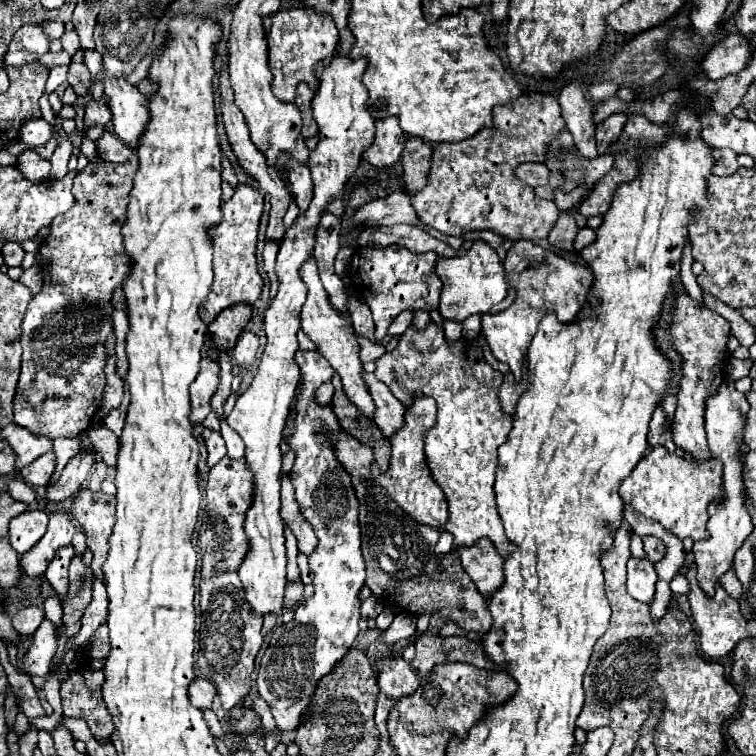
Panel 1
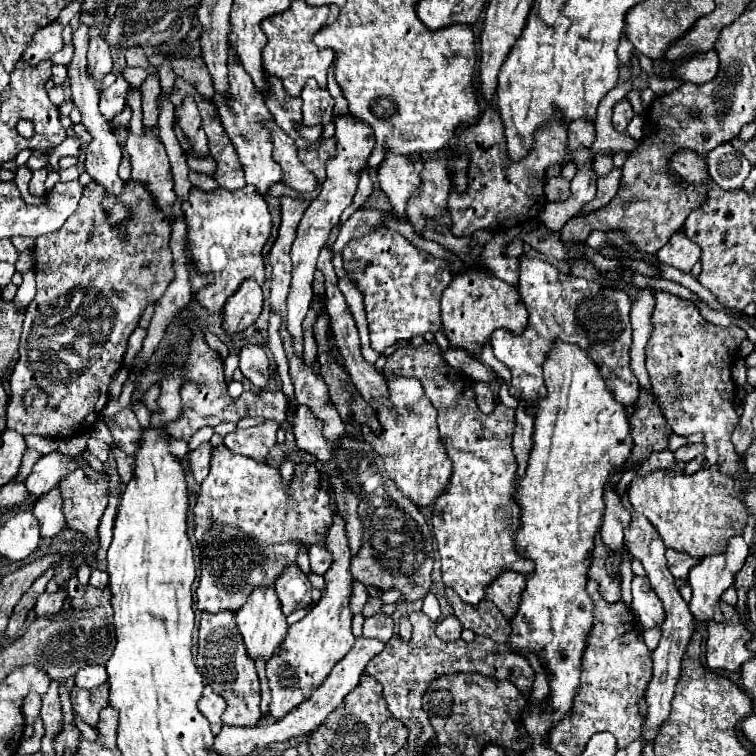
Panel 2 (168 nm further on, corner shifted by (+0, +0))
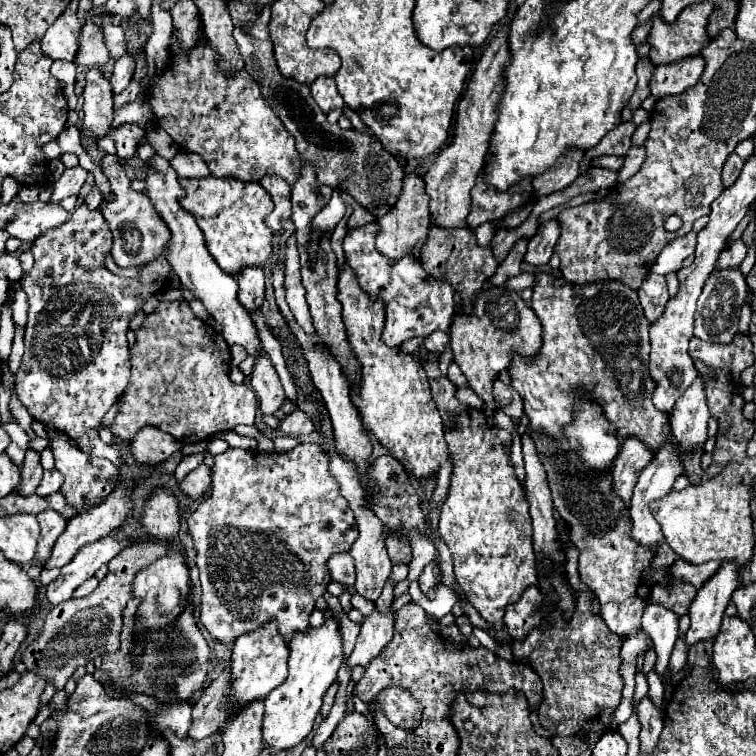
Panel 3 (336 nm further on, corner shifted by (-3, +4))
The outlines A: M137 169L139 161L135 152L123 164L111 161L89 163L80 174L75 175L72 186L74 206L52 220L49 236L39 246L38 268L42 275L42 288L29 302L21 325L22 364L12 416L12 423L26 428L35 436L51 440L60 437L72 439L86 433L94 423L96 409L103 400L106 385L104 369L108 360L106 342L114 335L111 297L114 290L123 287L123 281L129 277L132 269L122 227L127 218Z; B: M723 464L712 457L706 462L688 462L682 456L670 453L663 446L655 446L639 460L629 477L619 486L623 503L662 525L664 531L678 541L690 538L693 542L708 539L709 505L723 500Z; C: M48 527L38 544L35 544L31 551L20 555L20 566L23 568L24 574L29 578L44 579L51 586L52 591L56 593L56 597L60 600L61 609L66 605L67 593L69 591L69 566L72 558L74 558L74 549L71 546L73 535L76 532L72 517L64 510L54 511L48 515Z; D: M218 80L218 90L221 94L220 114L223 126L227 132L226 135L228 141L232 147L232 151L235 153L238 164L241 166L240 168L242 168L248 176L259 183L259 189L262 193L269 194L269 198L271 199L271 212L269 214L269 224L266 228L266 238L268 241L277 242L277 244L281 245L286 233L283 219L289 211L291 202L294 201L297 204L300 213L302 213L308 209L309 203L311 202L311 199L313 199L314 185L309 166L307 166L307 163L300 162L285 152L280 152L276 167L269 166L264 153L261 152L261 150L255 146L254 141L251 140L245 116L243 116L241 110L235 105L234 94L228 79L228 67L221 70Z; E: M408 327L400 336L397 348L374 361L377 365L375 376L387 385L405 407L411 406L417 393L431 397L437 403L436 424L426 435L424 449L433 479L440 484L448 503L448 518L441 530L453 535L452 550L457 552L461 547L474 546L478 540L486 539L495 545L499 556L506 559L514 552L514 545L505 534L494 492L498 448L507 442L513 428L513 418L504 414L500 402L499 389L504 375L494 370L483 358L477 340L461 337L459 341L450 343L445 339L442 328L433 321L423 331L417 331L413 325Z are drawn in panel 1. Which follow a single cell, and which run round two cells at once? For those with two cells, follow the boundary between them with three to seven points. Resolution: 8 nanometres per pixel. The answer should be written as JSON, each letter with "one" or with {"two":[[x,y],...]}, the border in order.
{"A":"one","B":"one","C":{"two":[[70,545],[63,546],[54,555],[45,570],[43,578]]},"D":{"two":[[276,167],[279,177],[293,195],[294,200]]},"E":"one"}

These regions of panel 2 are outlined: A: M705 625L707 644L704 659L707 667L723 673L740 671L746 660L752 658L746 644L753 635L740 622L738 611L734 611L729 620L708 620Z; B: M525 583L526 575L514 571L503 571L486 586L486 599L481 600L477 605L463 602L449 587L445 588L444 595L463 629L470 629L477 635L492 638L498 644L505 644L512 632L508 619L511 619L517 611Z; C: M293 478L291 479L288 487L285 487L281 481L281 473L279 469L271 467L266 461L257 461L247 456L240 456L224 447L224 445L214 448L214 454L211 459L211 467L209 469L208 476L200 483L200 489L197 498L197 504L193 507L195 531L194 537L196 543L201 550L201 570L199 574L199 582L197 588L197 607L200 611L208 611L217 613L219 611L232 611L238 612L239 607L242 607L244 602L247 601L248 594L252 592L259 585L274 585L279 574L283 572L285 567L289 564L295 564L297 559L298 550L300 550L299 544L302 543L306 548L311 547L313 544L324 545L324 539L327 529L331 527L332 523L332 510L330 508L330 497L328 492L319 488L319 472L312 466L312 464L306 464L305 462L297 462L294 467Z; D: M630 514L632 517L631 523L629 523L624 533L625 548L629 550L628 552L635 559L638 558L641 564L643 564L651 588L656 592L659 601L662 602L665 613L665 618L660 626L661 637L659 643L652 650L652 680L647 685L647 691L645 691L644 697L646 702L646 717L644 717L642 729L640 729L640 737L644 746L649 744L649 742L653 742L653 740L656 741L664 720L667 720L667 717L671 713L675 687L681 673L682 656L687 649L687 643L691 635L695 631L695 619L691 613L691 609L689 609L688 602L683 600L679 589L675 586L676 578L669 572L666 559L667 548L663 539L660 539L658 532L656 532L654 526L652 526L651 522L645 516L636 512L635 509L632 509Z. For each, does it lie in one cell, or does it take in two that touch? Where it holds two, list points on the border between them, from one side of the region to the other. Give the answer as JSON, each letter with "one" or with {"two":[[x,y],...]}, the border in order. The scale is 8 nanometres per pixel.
{"A":"one","B":{"two":[[486,599],[497,608],[507,619]]},"C":"one","D":"one"}

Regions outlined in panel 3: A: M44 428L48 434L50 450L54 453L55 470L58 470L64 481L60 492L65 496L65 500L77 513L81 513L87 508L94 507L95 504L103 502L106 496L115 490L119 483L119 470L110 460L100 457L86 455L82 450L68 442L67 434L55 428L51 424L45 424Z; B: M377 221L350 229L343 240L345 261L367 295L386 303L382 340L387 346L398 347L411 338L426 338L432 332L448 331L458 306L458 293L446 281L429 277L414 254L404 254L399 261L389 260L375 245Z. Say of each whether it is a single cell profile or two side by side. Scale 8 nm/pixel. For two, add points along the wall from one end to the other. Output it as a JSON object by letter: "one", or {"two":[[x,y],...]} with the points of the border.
{"A":"one","B":"one"}

